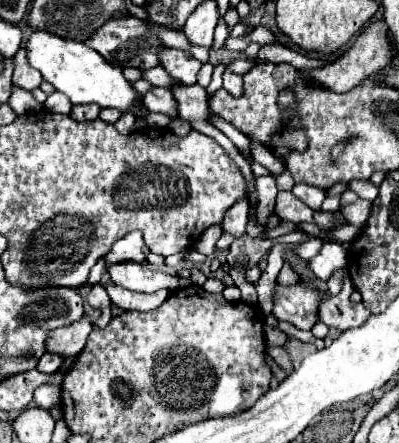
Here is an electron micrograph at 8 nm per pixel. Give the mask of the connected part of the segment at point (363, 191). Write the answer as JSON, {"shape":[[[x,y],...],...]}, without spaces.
{"shape":[[[352,180],[348,184],[348,189],[356,192],[360,198],[373,201],[379,194],[378,187],[376,187],[370,180]]]}

